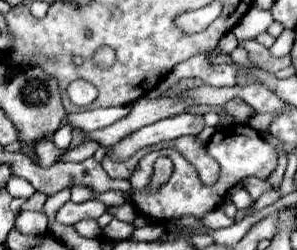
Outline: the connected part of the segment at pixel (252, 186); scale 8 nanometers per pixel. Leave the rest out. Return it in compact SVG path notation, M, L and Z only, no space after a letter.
M251 176L251 178L245 178L243 182L247 182L245 188L247 188L247 192L251 194L253 200L257 200L261 194L265 194L265 192L271 190L271 184L267 180L259 180L259 178L253 178Z

